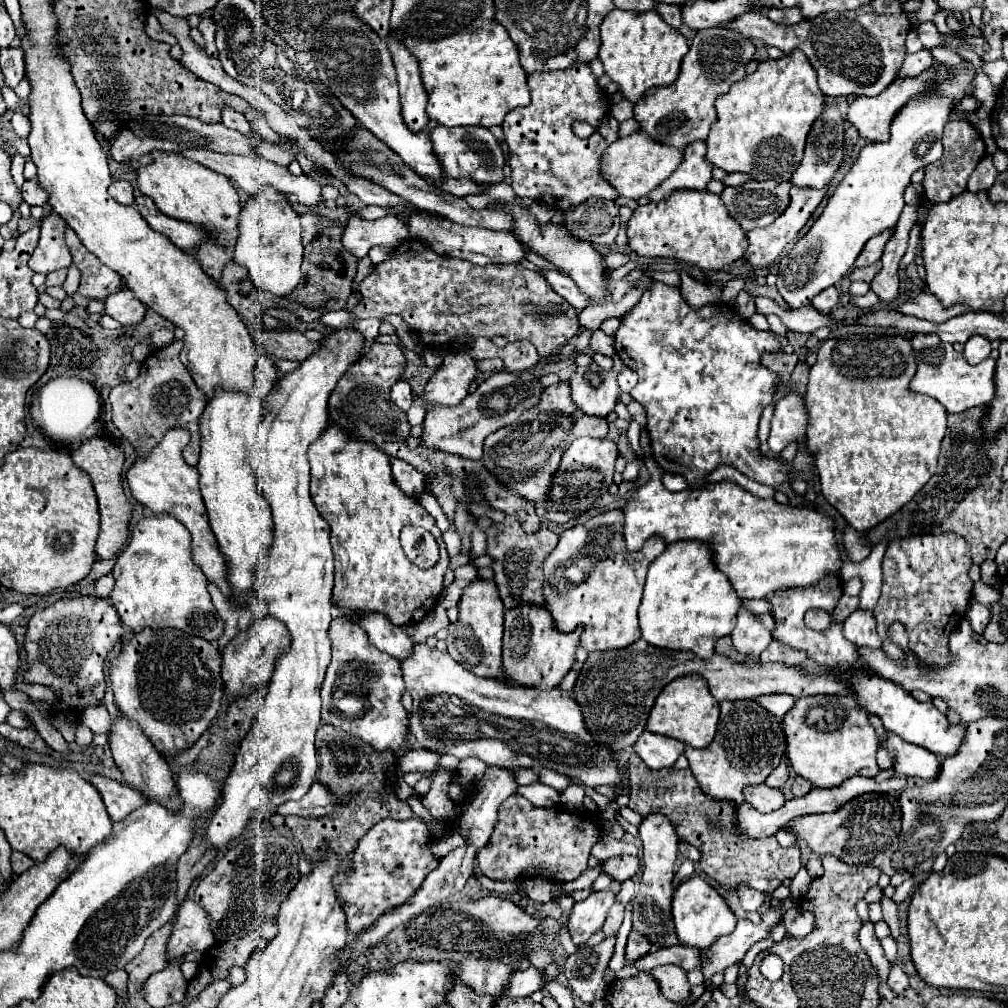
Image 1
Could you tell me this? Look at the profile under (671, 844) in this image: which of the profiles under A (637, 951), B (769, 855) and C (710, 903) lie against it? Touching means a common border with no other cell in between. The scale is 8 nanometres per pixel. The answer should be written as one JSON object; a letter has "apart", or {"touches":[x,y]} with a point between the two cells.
{"A":{"touches":[644,936]},"B":{"touches":[668,821]},"C":{"touches":[671,918]}}

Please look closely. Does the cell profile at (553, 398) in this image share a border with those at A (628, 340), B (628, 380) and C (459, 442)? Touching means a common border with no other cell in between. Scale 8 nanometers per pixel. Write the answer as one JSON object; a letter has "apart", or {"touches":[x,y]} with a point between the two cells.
{"A":"apart","B":"apart","C":{"touches":[509,424]}}

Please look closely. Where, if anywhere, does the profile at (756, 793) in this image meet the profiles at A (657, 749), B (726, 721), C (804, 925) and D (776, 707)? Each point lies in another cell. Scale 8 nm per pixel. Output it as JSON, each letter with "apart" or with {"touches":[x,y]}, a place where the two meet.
{"A":"apart","B":{"touches":[747,785]},"C":"apart","D":"apart"}

